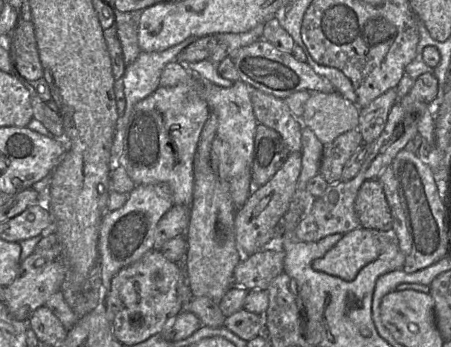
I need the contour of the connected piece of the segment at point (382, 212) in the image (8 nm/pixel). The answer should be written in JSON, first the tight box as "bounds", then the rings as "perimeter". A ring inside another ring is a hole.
{"bounds":[354,179,392,233],"perimeter":[[[378,179],[365,181],[359,188],[354,209],[364,229],[392,233],[392,215],[383,187]]]}

